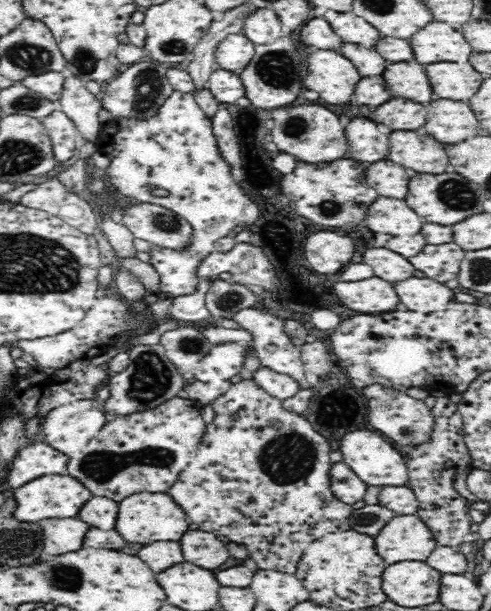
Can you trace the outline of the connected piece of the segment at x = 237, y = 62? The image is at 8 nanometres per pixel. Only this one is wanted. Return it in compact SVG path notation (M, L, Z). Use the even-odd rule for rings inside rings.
M243 33L226 35L216 47L215 60L222 69L240 74L254 55L255 43Z

